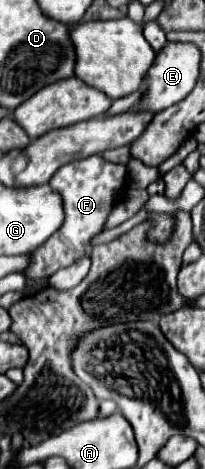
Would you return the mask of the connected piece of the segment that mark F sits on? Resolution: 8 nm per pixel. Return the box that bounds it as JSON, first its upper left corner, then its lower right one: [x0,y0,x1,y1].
[27,155,127,279]

